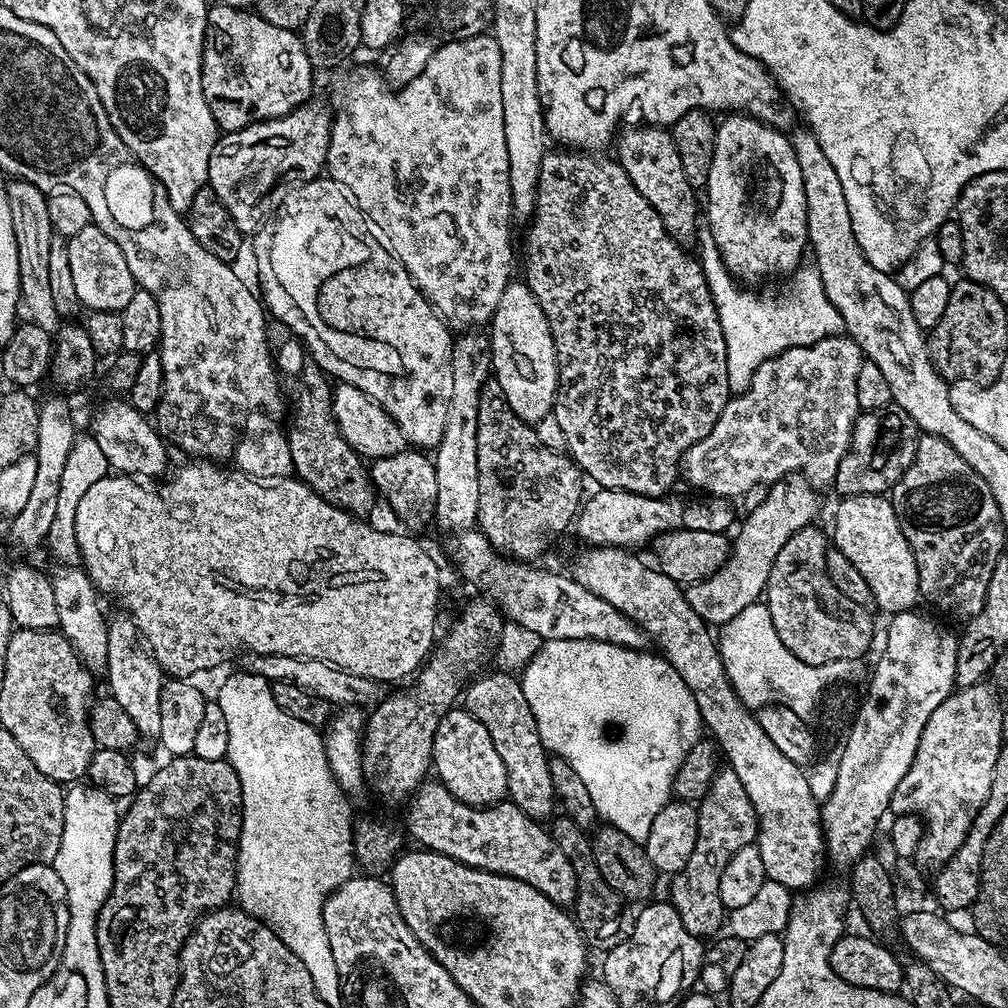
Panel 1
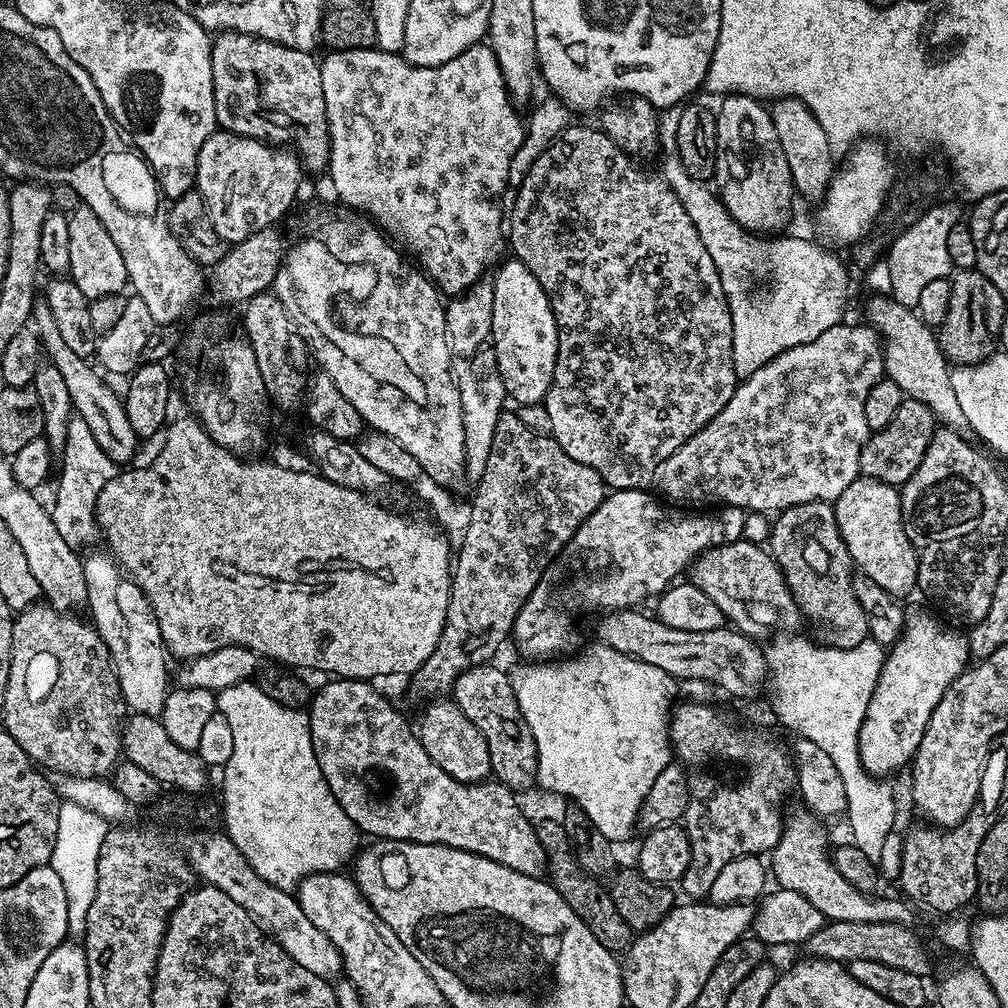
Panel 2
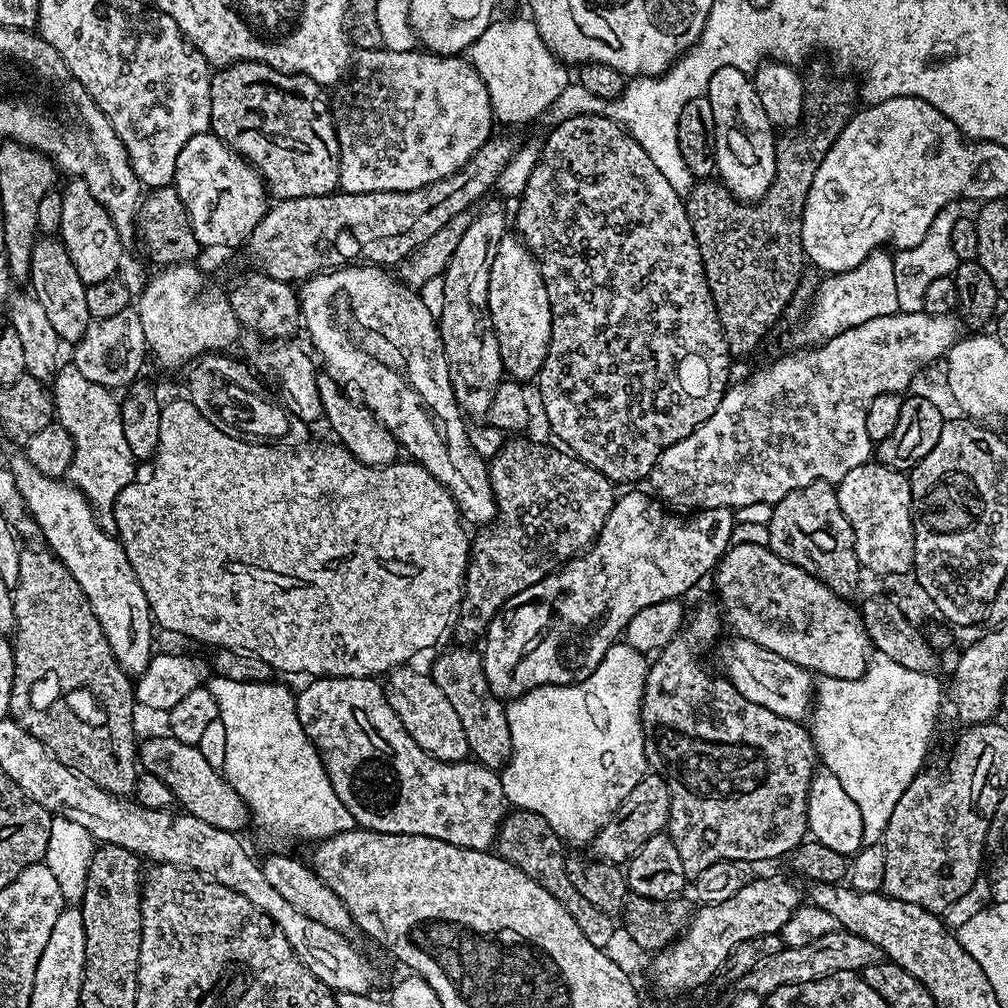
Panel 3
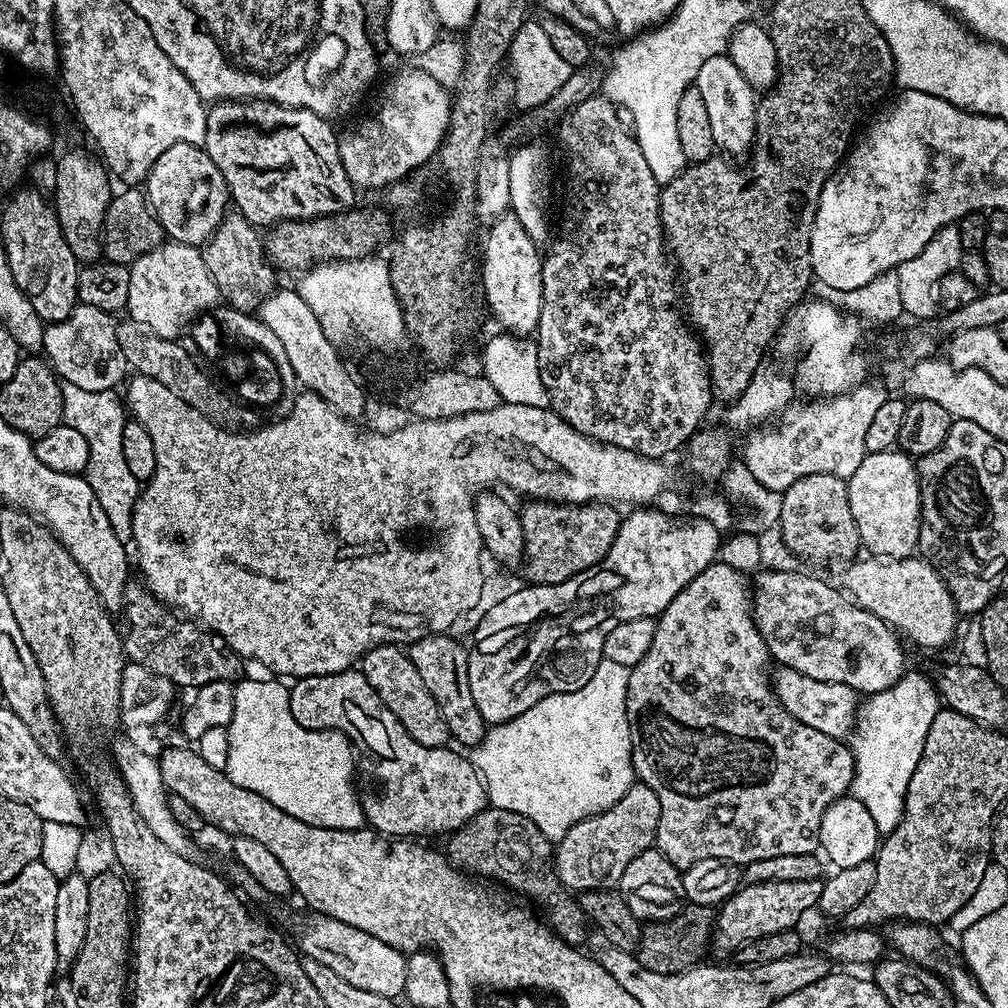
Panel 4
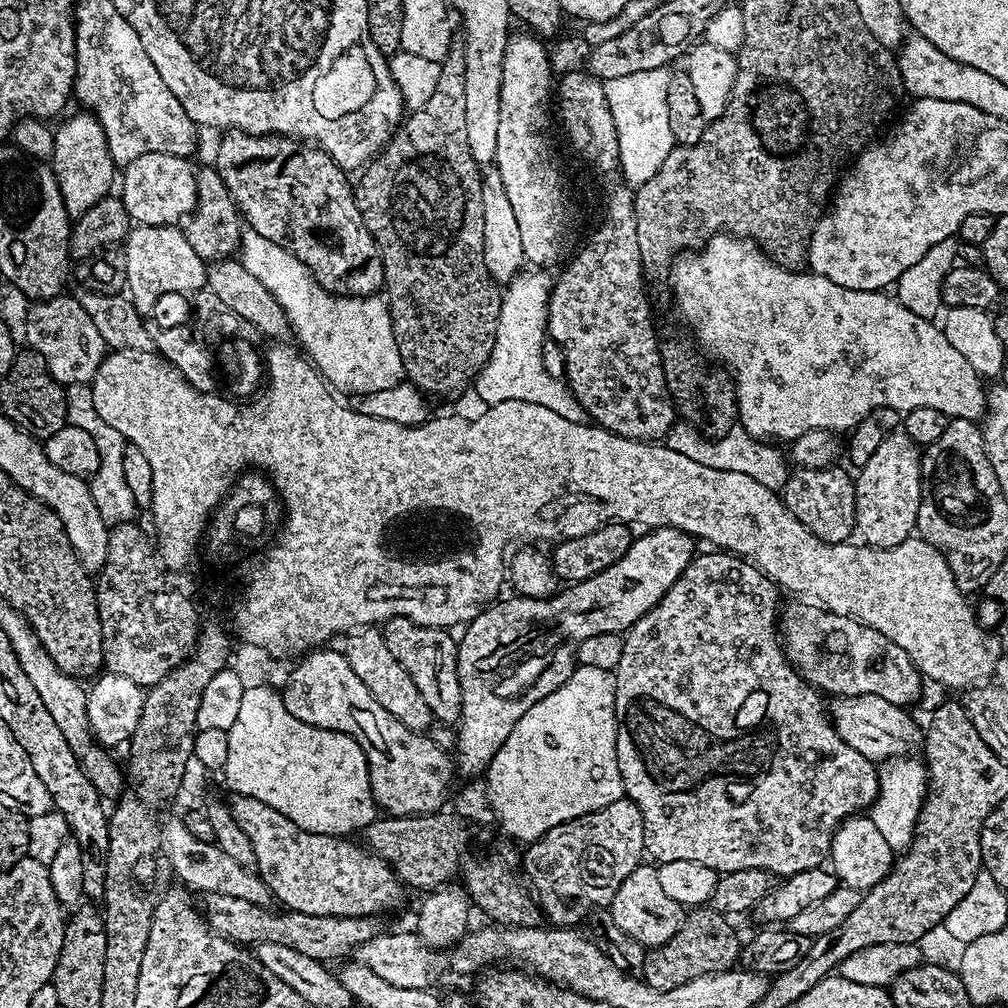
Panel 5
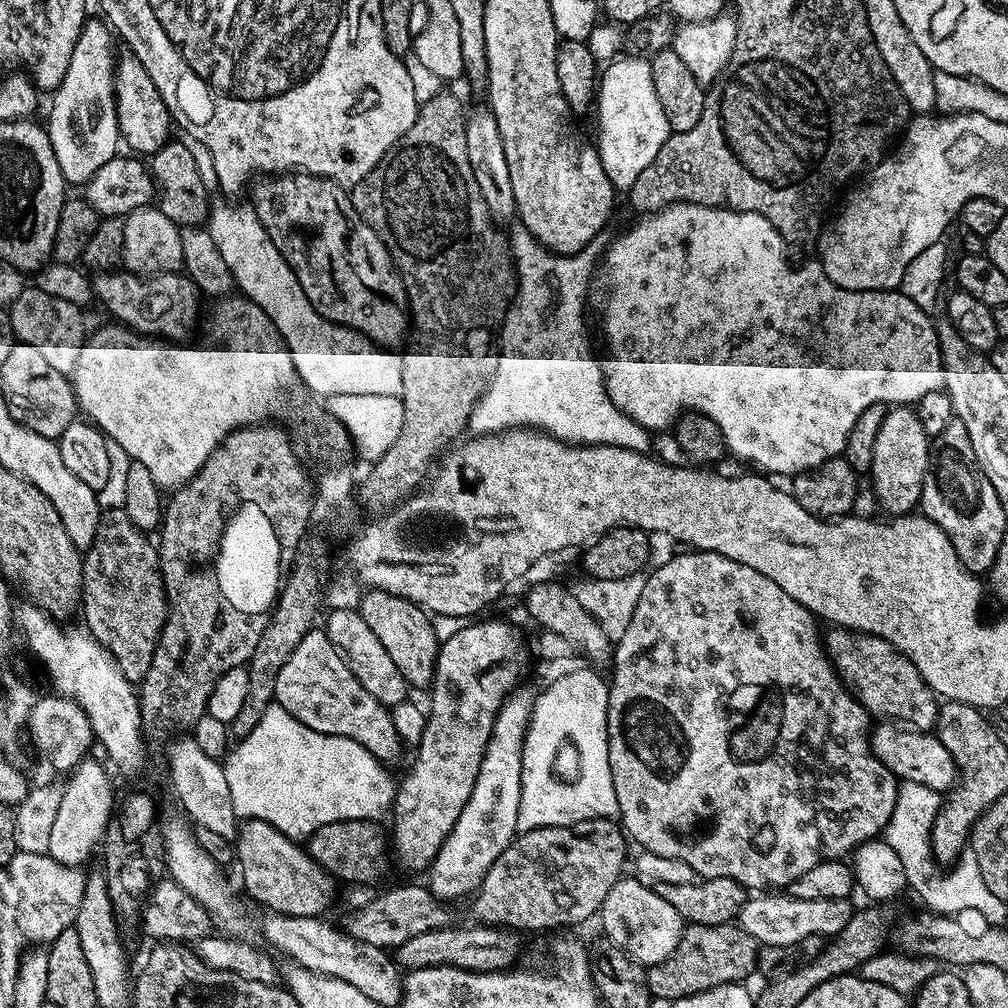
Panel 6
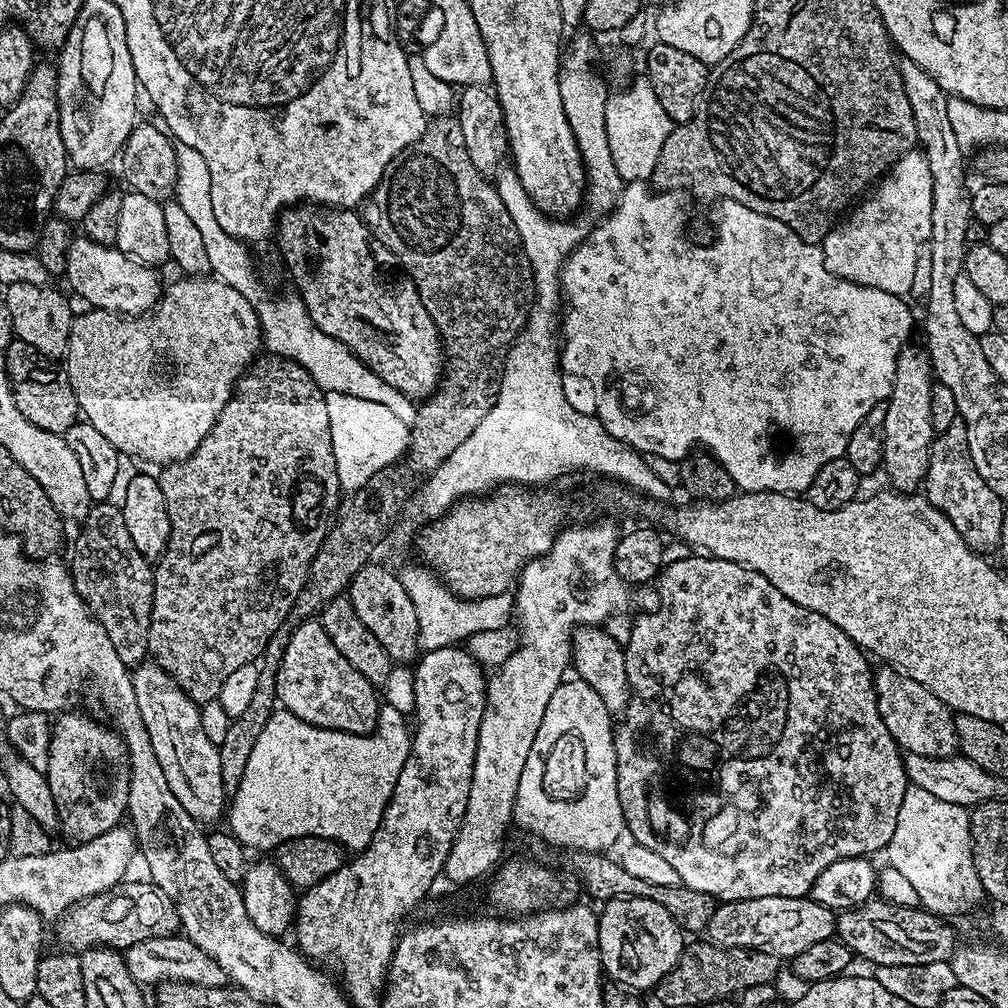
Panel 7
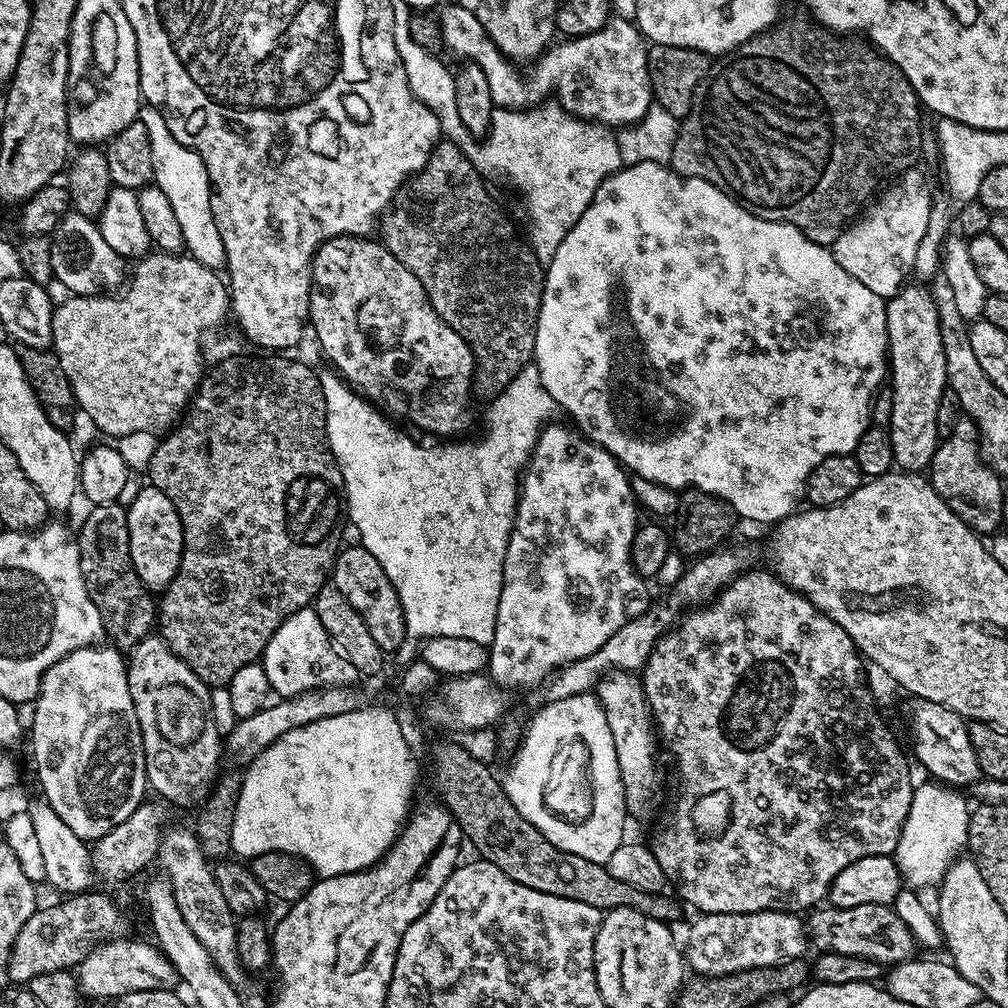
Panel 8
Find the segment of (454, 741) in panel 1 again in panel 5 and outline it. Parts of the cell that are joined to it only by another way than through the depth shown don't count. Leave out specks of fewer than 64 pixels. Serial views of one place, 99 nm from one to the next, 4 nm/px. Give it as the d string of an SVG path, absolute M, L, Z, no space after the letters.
M365 626L353 631L348 638L349 640L342 645L346 662L350 662L350 670L358 674L362 686L366 686L370 694L374 694L374 702L390 710L390 714L394 714L394 718L398 718L402 726L421 734L427 733L428 727L434 724L430 706L426 706L426 698L418 694L418 686L414 686L414 678L406 674L406 666L402 666L402 662L398 662L398 658L394 658L394 654L386 650L383 631L376 626Z

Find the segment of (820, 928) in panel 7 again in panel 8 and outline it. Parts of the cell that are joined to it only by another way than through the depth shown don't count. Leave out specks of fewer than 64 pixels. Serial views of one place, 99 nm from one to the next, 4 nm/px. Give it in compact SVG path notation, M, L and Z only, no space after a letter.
M771 908L742 914L706 912L697 917L688 928L688 948L686 944L687 967L697 976L732 976L736 972L750 972L753 968L774 968L801 959L804 951L810 948L805 921L794 912L778 912Z

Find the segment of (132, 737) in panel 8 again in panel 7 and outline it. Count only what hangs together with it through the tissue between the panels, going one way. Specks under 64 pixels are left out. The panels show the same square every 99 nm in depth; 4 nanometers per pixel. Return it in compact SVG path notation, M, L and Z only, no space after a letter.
M68 710L57 715L51 725L52 741L46 775L50 794L54 794L59 831L64 831L72 842L98 838L98 834L117 827L125 819L128 810L128 795L130 794L128 747L124 745L123 738L115 728L107 723L104 724L83 716L80 710Z

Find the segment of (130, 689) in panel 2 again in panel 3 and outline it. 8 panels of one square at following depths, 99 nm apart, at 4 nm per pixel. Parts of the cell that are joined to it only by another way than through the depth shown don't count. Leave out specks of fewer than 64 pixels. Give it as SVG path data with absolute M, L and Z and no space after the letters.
M18 454L10 461L10 467L24 507L29 516L36 521L39 533L45 536L53 556L58 557L70 570L72 577L82 586L114 658L129 677L139 678L152 660L152 607L146 594L126 558L124 547L116 536L106 534L96 521L96 513L88 504L88 499L63 479L43 476L31 465L24 454Z

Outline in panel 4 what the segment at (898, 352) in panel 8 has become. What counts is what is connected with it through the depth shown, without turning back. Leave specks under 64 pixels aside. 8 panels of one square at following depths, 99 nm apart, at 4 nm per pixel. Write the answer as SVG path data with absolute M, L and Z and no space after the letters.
M899 450L869 452L862 458L862 466L854 470L846 483L850 514L854 514L861 545L865 549L869 548L872 551L869 553L876 558L909 559L917 551L920 542L920 473L913 457Z

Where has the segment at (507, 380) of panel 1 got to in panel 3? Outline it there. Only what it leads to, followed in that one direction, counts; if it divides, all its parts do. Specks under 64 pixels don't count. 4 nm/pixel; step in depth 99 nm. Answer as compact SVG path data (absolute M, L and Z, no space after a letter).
M506 234L498 242L498 254L494 254L494 266L490 266L490 290L488 309L492 328L496 331L500 357L504 371L513 381L535 381L548 353L552 315L550 298L546 294L540 265L519 235Z

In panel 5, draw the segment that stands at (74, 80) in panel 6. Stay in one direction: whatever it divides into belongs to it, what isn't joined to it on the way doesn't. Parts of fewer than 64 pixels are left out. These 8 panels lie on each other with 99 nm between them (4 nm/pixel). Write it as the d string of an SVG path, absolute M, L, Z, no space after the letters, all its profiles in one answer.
M80 110L77 116L70 117L61 128L57 127L55 134L50 167L56 176L58 190L62 194L62 202L68 215L75 218L90 210L94 202L104 199L113 191L114 165L110 158L106 134L91 112Z

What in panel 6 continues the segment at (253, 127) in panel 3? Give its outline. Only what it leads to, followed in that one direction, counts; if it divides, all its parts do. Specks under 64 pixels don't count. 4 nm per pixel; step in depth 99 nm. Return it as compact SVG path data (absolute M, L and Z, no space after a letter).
M299 170L264 178L260 182L252 192L251 207L282 258L296 272L312 308L325 319L367 336L383 349L395 349L395 344L403 340L405 343L410 332L410 313L404 283L378 234L374 234L372 227L365 224L354 210L351 195L332 180Z

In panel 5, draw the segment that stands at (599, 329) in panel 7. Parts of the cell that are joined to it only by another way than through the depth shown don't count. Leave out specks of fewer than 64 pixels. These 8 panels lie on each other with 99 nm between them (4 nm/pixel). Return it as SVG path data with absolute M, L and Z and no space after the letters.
M717 234L708 237L702 245L702 250L688 250L683 254L677 255L671 267L672 266L672 283L670 283L672 294L680 297L681 307L684 308L685 315L696 324L697 332L700 332L700 336L702 337L702 346L704 347L705 353L707 353L711 359L713 356L713 358L716 359L713 361L715 361L717 365L723 366L725 369L731 371L736 382L736 407L738 409L739 423L750 435L756 437L757 440L776 442L778 441L776 439L780 439L785 440L785 442L791 442L797 440L803 432L831 432L833 434L841 434L840 432L845 431L844 433L847 433L849 430L856 427L856 423L858 423L863 416L870 414L876 408L893 408L903 414L910 410L914 410L918 406L931 406L932 409L942 410L942 414L946 414L949 418L955 418L957 420L979 421L981 417L985 415L988 407L988 392L986 391L986 387L984 388L985 381L976 373L974 366L970 366L970 362L966 362L966 358L962 358L962 354L958 354L958 350L954 350L954 346L950 346L950 342L946 342L946 334L939 323L927 320L926 318L918 318L918 314L910 314L910 310L906 310L906 306L902 306L895 295L889 294L887 291L863 292L862 290L850 290L846 286L838 286L838 282L830 282L830 278L816 275L816 273L811 270L783 268L781 264L775 263L772 257L769 256L756 241L731 234Z

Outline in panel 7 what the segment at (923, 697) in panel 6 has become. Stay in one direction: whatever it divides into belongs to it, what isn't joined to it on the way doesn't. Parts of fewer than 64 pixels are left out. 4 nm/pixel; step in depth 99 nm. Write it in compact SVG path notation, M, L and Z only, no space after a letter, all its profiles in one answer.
M891 666L877 667L874 679L882 722L886 722L886 730L890 730L905 753L926 755L932 759L957 755L956 722L951 708L944 705L930 690L926 690L926 686L914 682L914 678Z

